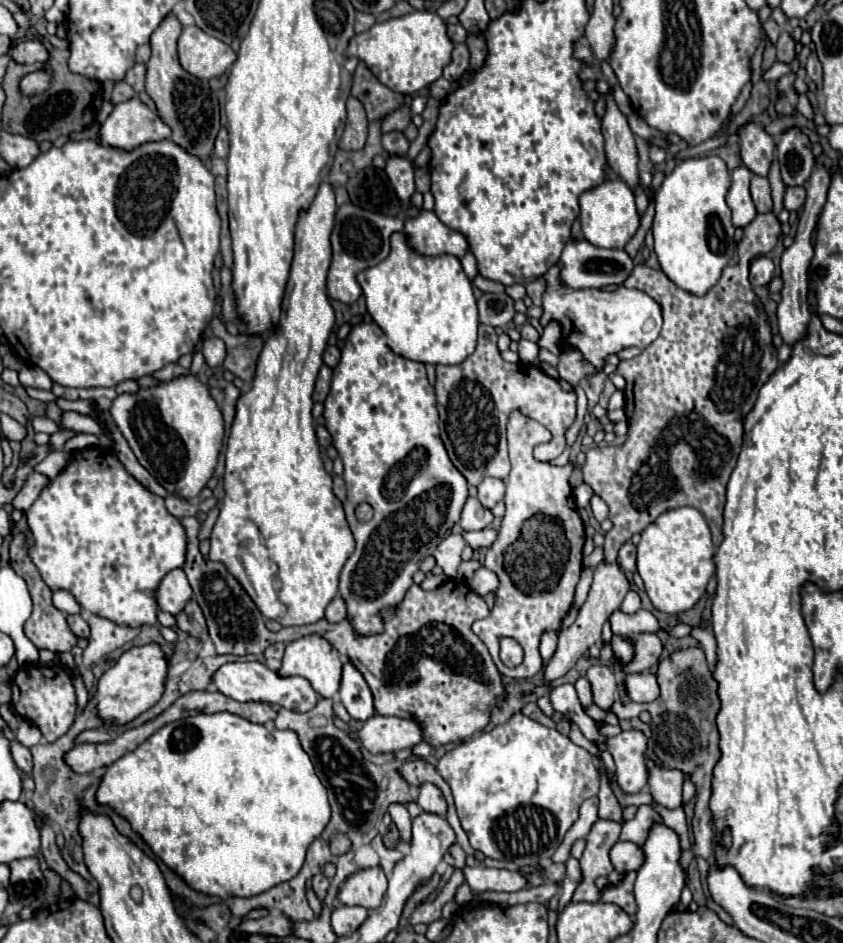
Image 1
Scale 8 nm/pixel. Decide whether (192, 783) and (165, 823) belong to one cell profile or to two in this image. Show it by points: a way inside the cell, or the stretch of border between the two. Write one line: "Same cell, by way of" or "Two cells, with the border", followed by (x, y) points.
Same cell, by way of (183, 817)

